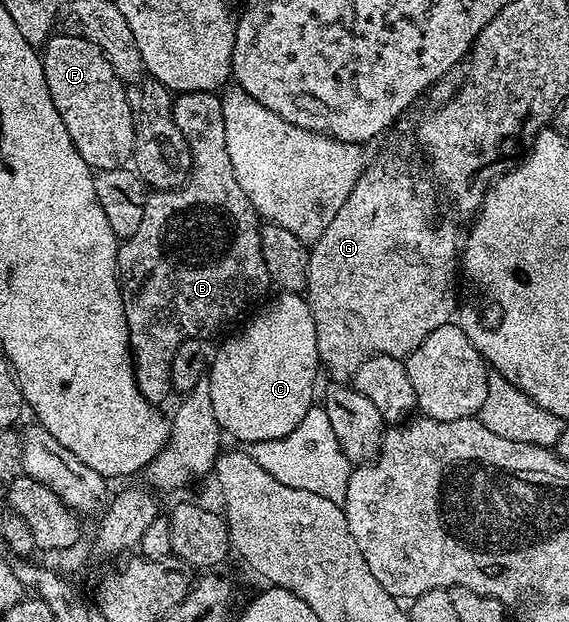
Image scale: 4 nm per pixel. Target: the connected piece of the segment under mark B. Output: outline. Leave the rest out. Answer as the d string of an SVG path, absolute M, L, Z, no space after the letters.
M208 90L184 92L173 99L172 105L176 128L180 128L190 149L190 176L177 190L147 193L140 228L118 247L118 285L122 287L128 320L134 379L142 395L155 404L172 394L172 356L184 340L209 339L209 334L216 333L225 322L244 313L254 298L265 299L272 290L268 264L262 259L260 219L248 196L244 196L244 188L236 184L236 172L232 172L232 160L228 160L221 97Z

